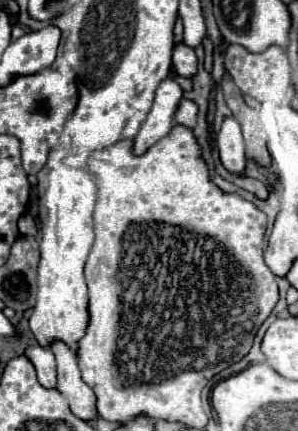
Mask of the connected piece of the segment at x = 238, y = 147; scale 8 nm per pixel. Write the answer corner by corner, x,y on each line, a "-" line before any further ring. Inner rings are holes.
224,119
222,129
218,131
216,143
220,149
220,161
224,169
236,175
244,175
246,157
244,157
244,141
242,141
240,123
234,119

